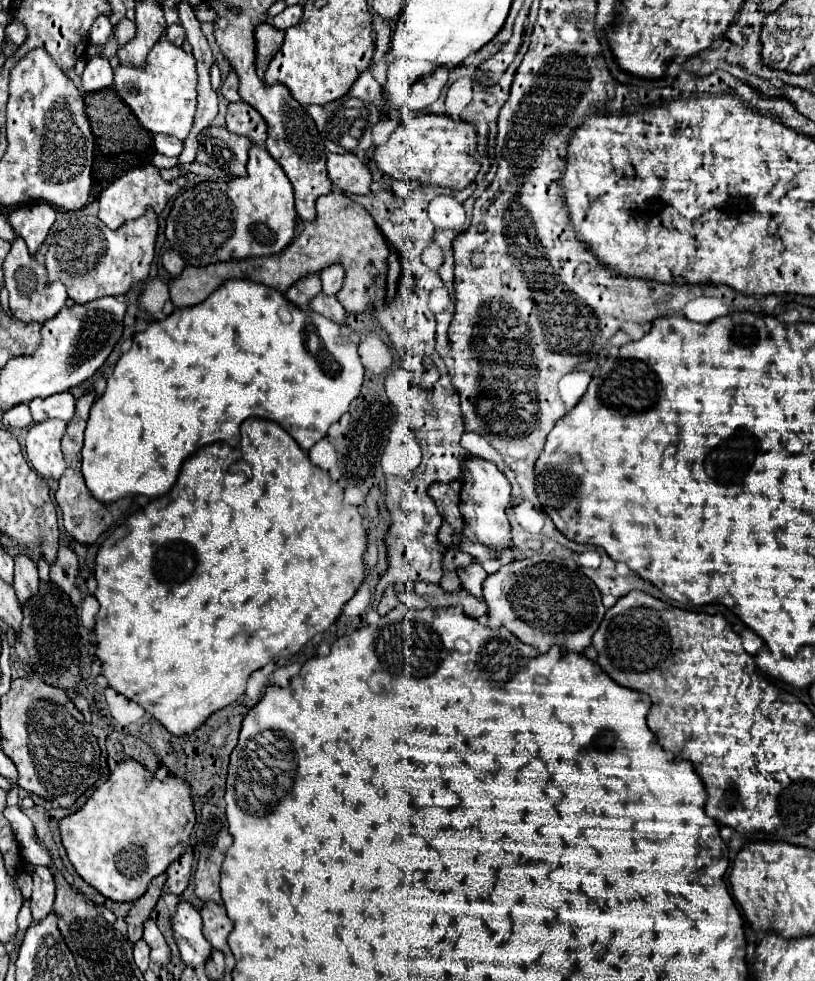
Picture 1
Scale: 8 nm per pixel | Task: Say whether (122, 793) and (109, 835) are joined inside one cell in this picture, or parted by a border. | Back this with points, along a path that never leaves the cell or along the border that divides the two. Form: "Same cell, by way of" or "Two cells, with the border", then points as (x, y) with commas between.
Same cell, by way of (111, 812)

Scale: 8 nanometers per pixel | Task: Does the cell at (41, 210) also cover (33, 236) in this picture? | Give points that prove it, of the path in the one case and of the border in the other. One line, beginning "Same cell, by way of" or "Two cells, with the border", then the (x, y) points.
Same cell, by way of (39, 222), (34, 236)

